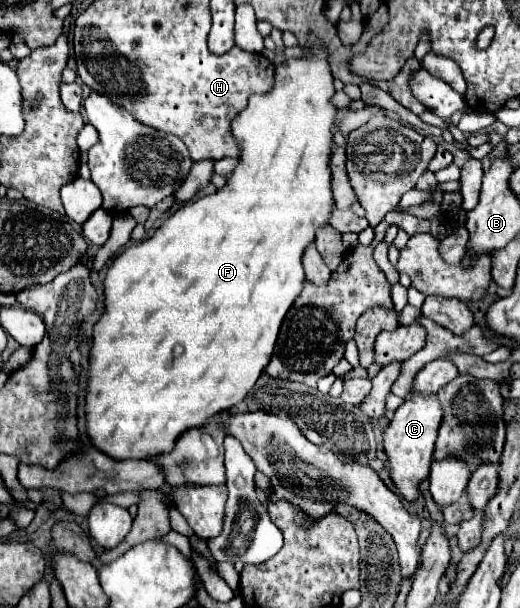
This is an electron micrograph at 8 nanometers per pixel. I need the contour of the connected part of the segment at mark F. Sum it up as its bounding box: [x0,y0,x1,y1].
[87,33,339,459]

